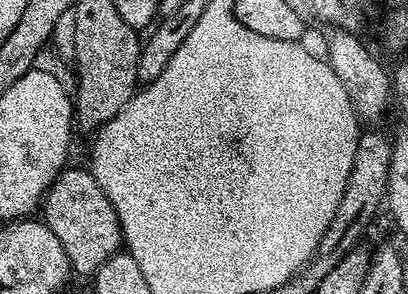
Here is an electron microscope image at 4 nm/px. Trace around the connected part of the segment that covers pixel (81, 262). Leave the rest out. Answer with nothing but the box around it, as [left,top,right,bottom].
[41,166,124,277]

